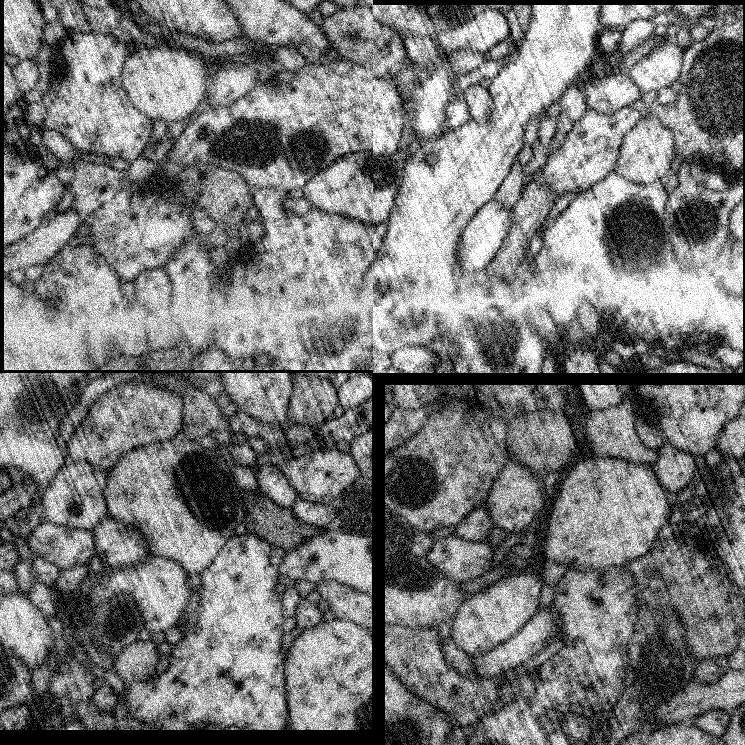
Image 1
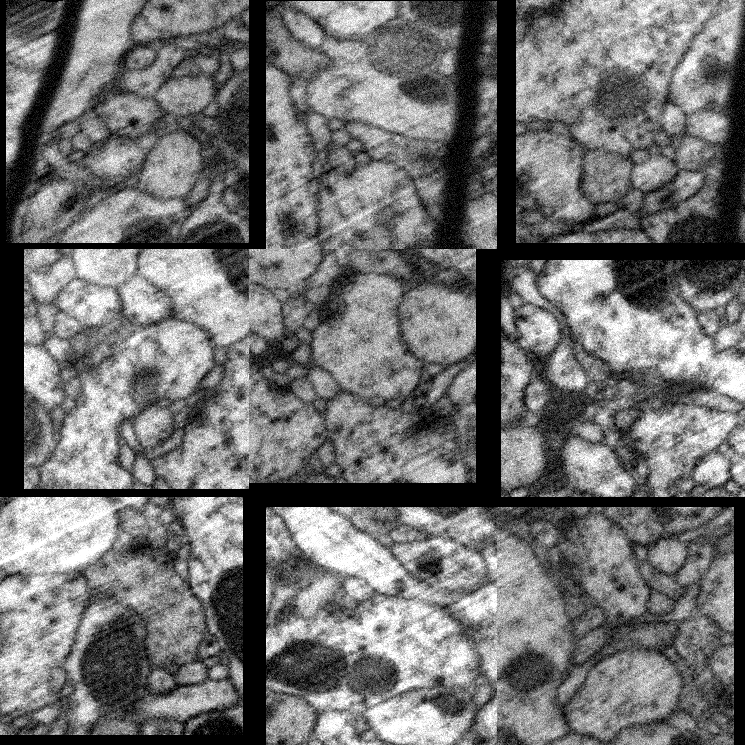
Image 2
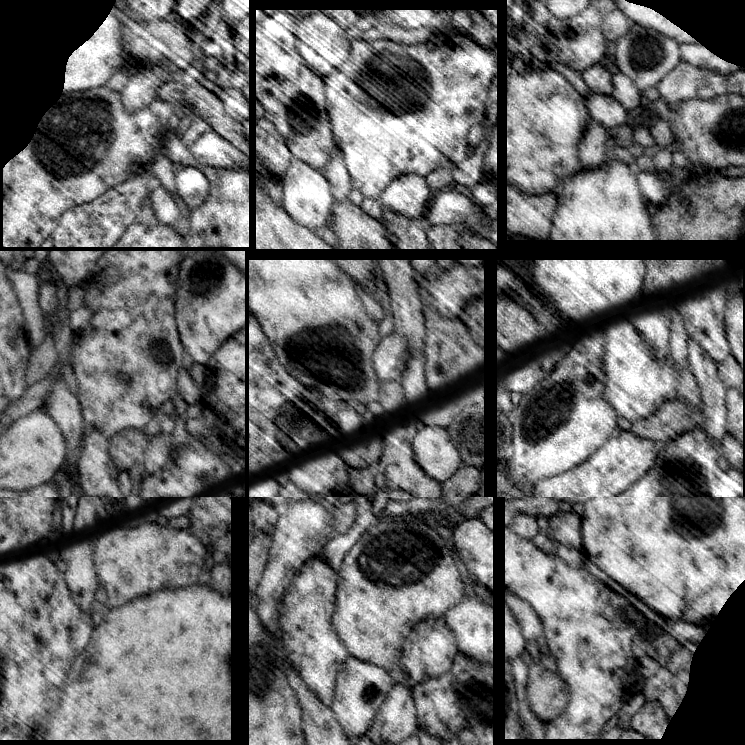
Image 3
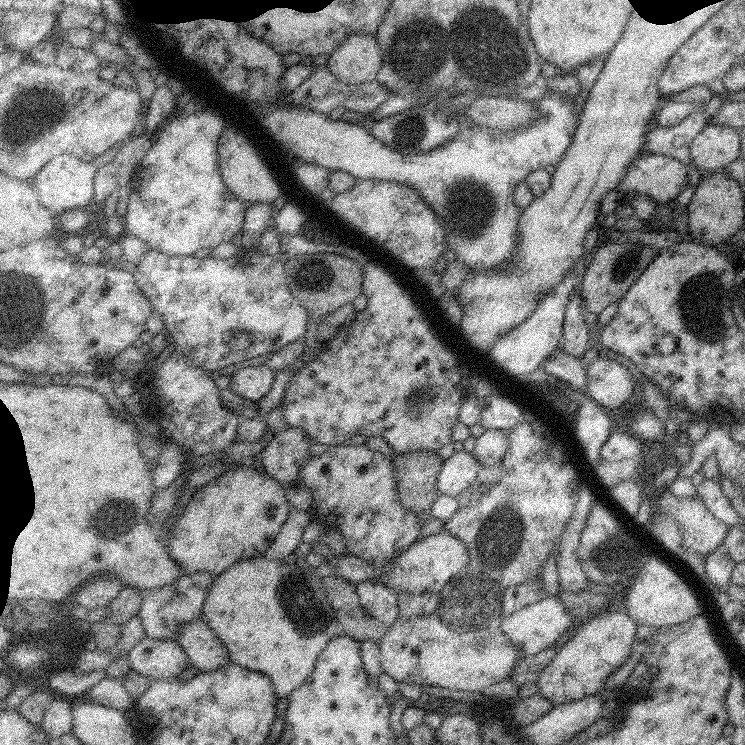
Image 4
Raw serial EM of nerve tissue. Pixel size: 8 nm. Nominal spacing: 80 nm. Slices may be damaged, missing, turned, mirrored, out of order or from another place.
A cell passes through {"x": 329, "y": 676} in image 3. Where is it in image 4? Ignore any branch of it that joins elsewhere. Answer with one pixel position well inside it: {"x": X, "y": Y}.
{"x": 239, "y": 516}

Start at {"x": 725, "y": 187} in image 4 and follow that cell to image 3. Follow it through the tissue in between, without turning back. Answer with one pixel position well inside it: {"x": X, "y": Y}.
{"x": 324, "y": 46}

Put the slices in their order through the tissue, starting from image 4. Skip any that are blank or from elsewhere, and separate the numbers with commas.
4, 2, 1, 3

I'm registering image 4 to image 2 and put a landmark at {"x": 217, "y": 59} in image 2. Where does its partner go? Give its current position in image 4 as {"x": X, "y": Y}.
{"x": 742, "y": 104}

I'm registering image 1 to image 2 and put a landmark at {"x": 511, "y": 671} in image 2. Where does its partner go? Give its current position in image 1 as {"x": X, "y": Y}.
{"x": 15, "y": 401}

